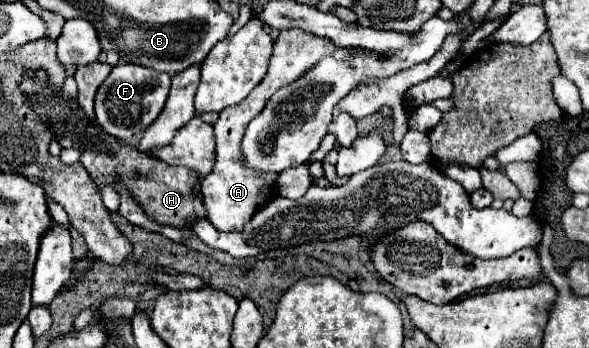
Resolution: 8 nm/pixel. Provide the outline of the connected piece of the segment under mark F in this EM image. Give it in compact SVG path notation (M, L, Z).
M120 63L112 69L106 81L96 93L96 123L112 137L120 141L132 139L136 133L146 131L146 127L160 115L170 93L170 75L142 65Z

